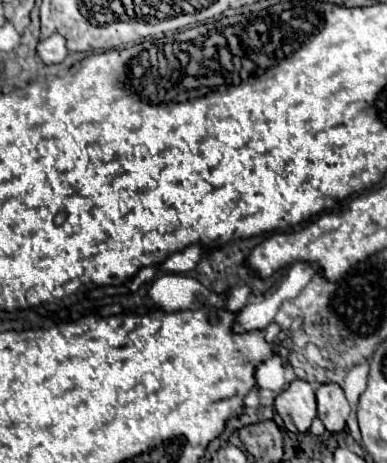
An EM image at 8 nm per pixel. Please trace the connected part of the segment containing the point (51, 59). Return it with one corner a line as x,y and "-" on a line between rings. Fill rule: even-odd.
53,33
51,37
39,41
37,45
37,55
45,65
53,65
53,63
61,63
67,57
67,47
65,47
65,37

